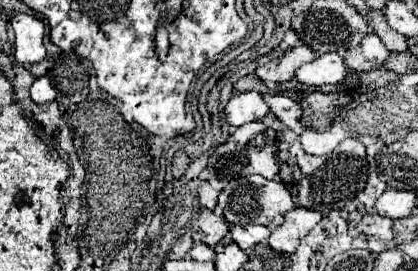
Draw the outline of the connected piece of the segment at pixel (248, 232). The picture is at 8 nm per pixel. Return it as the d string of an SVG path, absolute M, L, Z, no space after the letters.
M243 224L243 226L231 226L231 238L239 244L239 248L253 250L257 244L265 244L269 240L271 230L267 226L257 224Z

